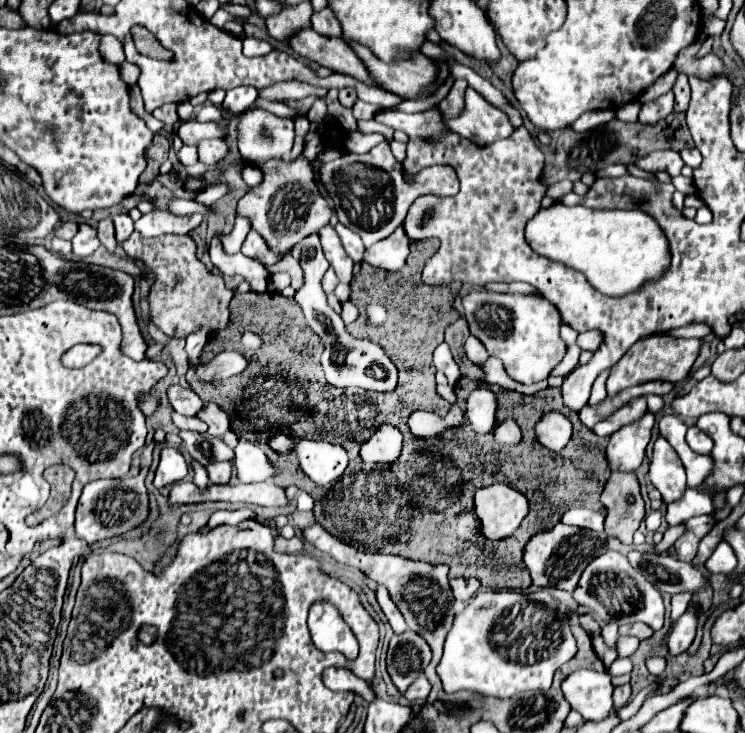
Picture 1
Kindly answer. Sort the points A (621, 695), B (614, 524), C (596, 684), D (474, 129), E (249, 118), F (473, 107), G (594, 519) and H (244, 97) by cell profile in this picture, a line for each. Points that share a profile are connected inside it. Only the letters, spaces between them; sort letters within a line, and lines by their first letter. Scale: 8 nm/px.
A
B
C
D F
E
G
H

